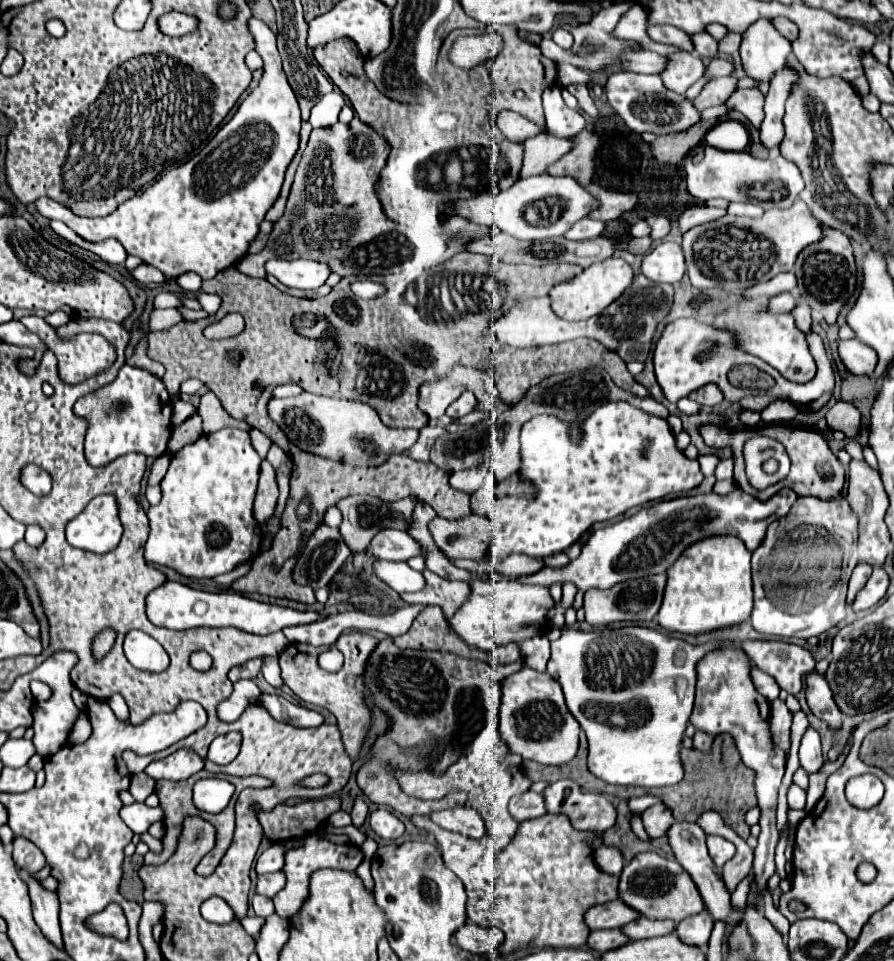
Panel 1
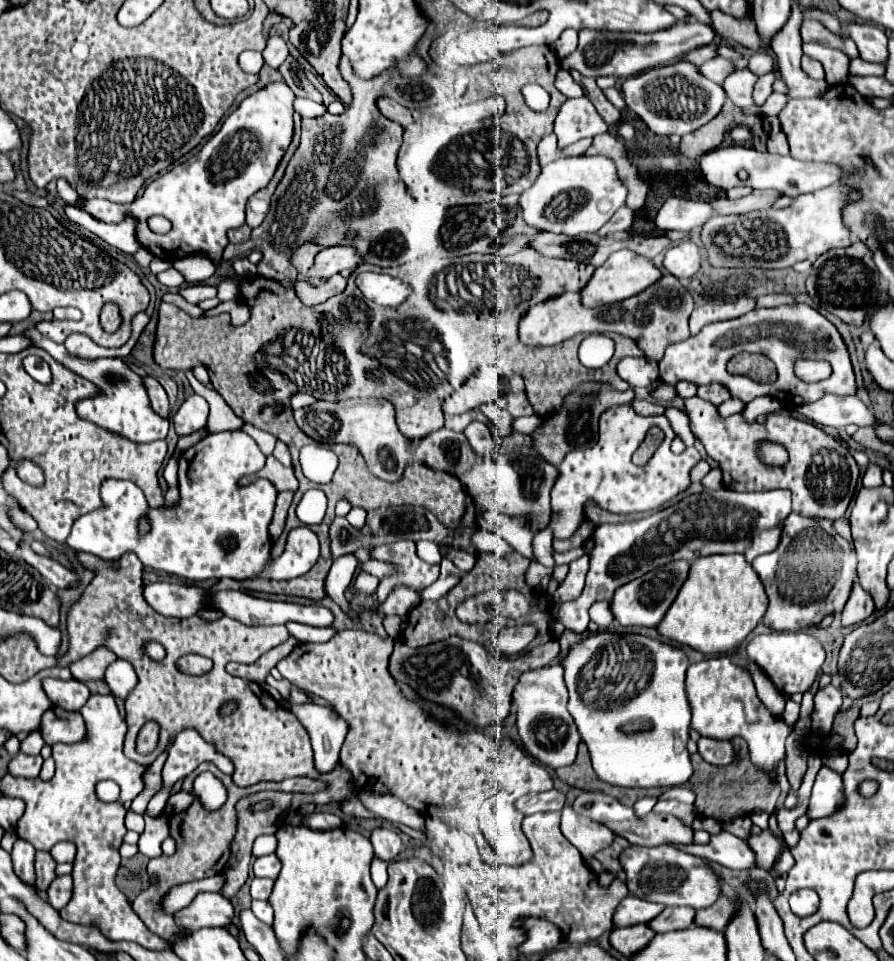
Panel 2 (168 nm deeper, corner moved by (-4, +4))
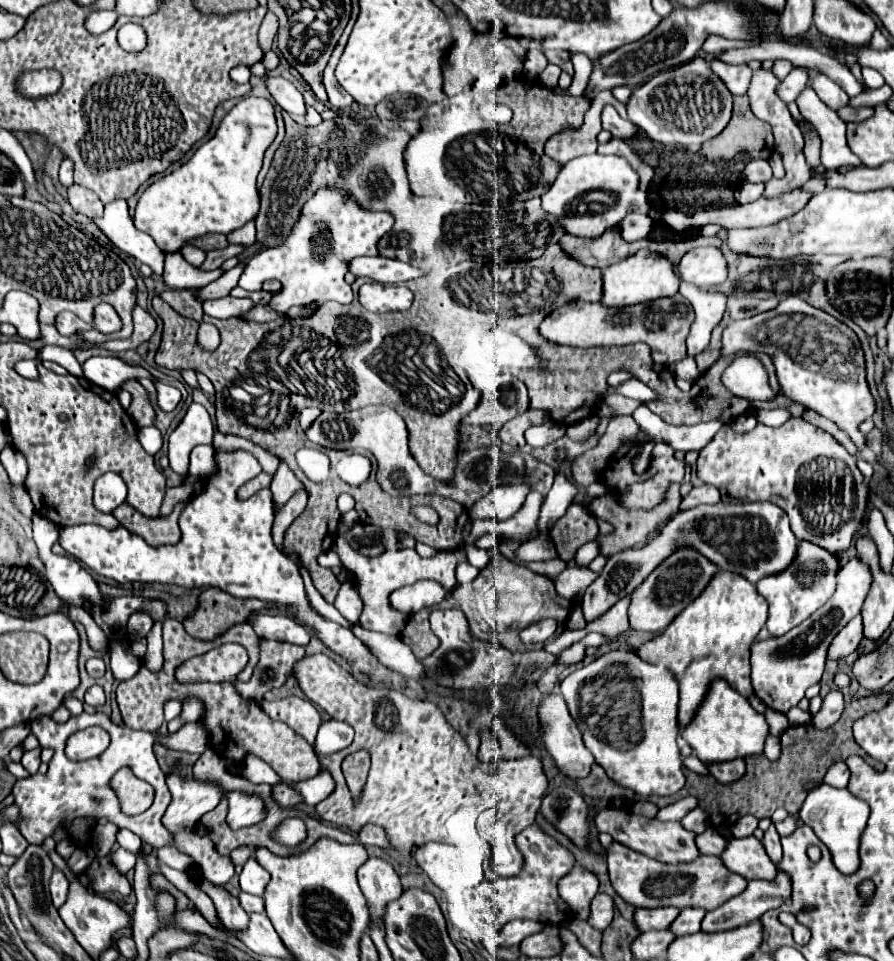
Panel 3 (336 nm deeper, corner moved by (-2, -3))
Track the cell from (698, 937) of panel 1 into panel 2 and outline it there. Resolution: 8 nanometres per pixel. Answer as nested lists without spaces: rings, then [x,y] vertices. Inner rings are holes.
[[[719,897],[719,901],[715,901],[711,907],[697,911],[695,925],[723,931],[725,923],[729,923],[729,917],[733,917],[733,909],[735,909],[735,903],[731,899]]]

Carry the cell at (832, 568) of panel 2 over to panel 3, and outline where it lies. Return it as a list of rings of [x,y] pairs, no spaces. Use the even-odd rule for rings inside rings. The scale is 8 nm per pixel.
[[[801,542],[799,556],[795,558],[795,564],[791,564],[791,568],[787,568],[779,576],[759,580],[757,590],[769,604],[767,630],[771,632],[771,636],[787,634],[787,630],[795,628],[797,624],[807,620],[815,610],[819,610],[825,604],[825,600],[829,600],[835,592],[837,570],[837,556],[831,556],[827,550],[821,550],[815,544]]]

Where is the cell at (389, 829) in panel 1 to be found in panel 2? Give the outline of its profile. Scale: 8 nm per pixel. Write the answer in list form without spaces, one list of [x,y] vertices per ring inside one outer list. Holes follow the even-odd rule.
[[[391,825],[375,829],[371,833],[371,843],[373,843],[375,855],[381,857],[381,859],[385,859],[385,861],[393,861],[399,855],[401,847],[403,847],[399,833]]]

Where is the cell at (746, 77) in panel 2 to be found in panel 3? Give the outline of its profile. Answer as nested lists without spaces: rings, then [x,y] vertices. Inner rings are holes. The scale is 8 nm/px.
[[[757,70],[753,80],[751,80],[751,88],[747,90],[747,96],[749,96],[749,102],[751,102],[751,110],[753,114],[771,124],[773,128],[773,136],[775,136],[775,146],[777,150],[783,154],[783,166],[785,166],[785,178],[781,180],[769,180],[767,186],[765,186],[765,196],[779,196],[783,194],[785,190],[791,190],[791,188],[797,188],[797,186],[803,186],[811,174],[809,174],[809,166],[805,162],[805,154],[803,154],[803,146],[805,146],[805,138],[801,134],[801,130],[795,126],[795,120],[791,118],[789,110],[787,110],[787,104],[777,96],[777,86],[779,86],[779,78],[771,72],[771,70]]]

